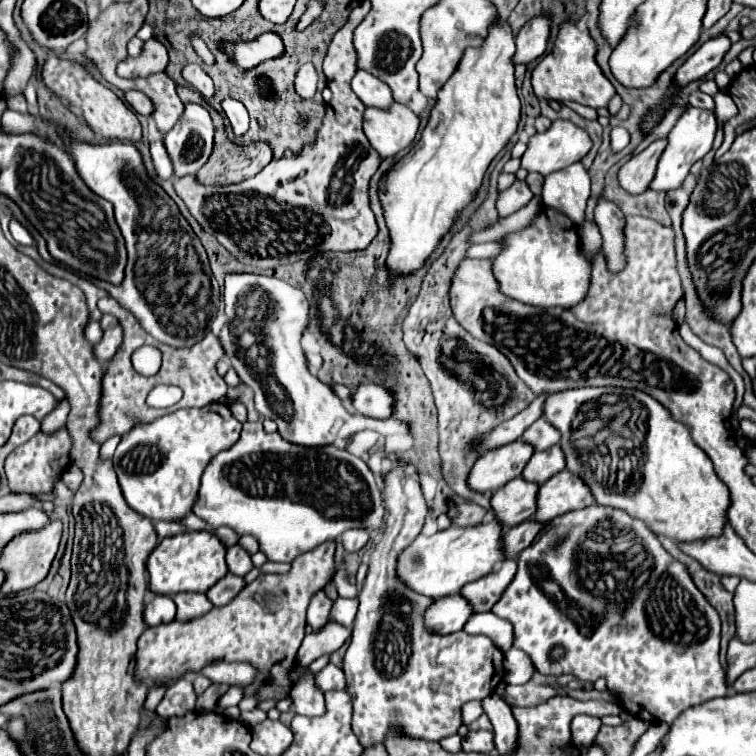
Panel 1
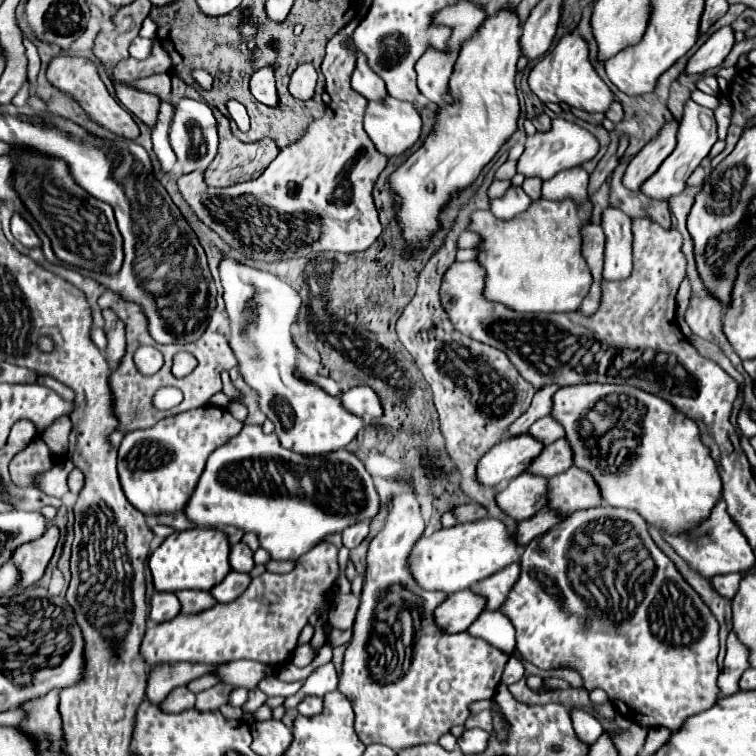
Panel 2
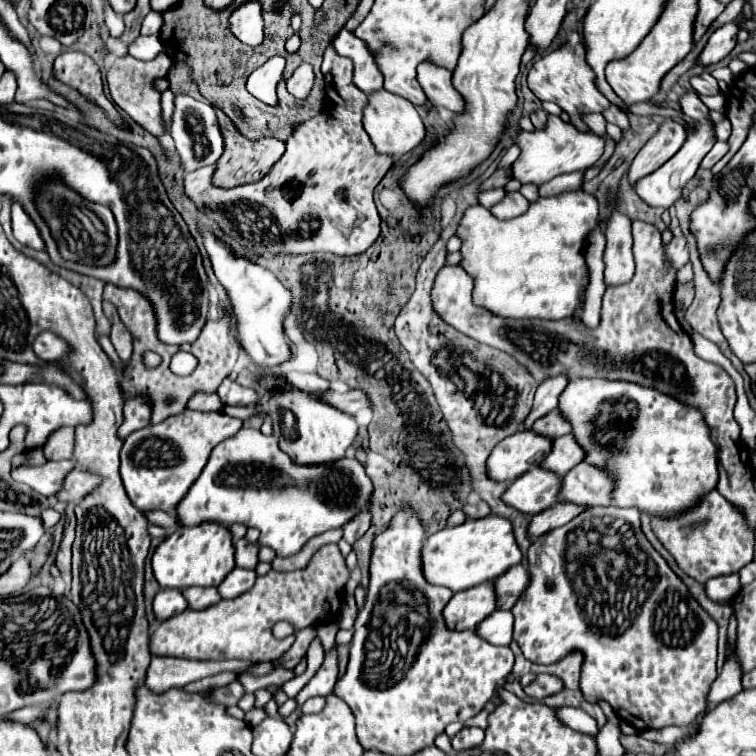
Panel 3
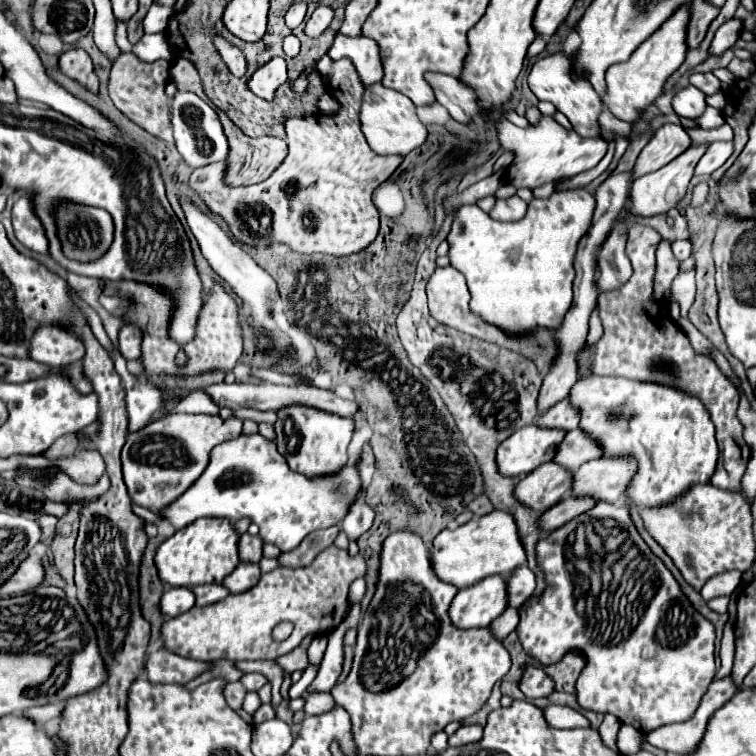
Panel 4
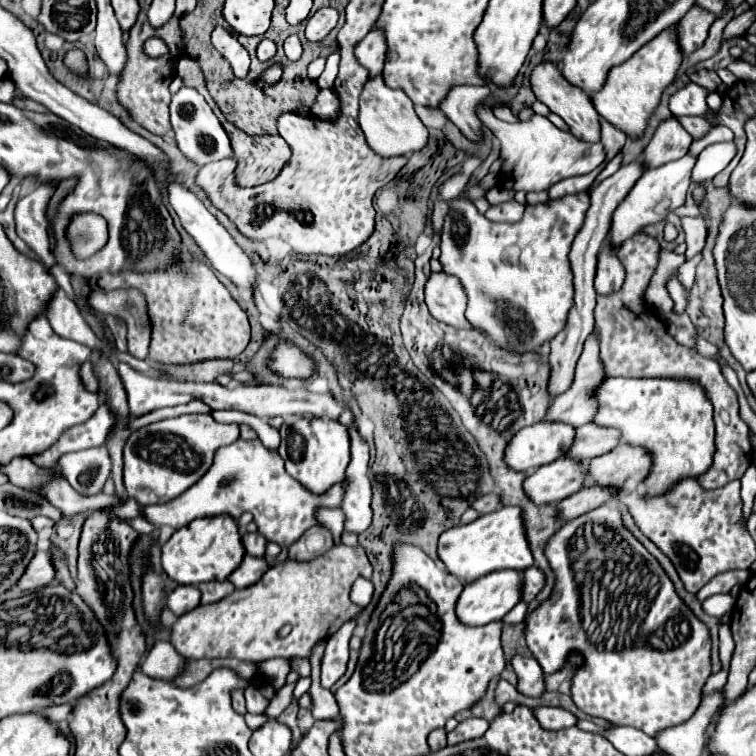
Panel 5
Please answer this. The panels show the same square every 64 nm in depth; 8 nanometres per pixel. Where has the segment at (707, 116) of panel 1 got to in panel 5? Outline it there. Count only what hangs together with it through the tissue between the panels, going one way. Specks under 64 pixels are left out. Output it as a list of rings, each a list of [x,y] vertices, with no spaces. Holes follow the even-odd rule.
[[[686,84],[670,98],[670,112],[674,116],[702,116],[708,110],[708,90],[698,84]],[[686,154],[680,160],[668,162],[666,166],[654,168],[644,172],[638,182],[634,184],[634,188],[630,190],[630,194],[624,198],[624,202],[616,208],[614,218],[612,218],[612,230],[610,230],[610,240],[614,246],[620,246],[628,236],[634,236],[636,232],[640,232],[646,224],[654,224],[660,222],[668,216],[668,212],[676,210],[678,206],[684,204],[688,186],[690,186],[690,172],[696,164],[696,156]]]

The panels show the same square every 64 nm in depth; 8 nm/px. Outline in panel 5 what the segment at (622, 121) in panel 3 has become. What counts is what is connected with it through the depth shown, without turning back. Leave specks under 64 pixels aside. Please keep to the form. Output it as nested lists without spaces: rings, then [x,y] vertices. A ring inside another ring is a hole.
[[[606,118],[600,120],[600,126],[602,126],[602,140],[600,140],[600,142],[604,144],[606,156],[608,156],[608,160],[610,160],[610,158],[614,158],[614,154],[624,146],[626,134],[624,134],[620,128],[616,128],[614,124],[610,124]]]

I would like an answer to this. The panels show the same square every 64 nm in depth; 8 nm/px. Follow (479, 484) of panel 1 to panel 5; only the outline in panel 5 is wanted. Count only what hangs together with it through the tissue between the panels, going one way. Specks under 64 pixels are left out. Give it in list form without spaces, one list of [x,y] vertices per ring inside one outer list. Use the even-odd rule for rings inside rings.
[[[538,422],[522,428],[508,440],[504,462],[514,472],[532,472],[560,458],[572,444],[574,428],[556,422]]]

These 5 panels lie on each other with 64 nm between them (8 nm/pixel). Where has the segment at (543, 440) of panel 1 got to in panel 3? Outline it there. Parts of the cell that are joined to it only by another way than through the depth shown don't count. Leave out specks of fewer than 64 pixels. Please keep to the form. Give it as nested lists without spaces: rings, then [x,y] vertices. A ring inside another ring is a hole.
[[[544,416],[544,418],[538,418],[534,422],[532,430],[540,436],[548,436],[550,440],[556,440],[562,434],[570,432],[570,424],[562,416]]]

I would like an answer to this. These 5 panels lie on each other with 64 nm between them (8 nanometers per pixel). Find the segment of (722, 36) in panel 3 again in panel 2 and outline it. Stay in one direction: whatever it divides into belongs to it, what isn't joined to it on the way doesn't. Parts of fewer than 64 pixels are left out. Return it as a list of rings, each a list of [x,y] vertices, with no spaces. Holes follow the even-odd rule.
[[[730,26],[714,32],[688,60],[684,74],[704,74],[724,62],[728,52],[734,46],[734,32]]]

